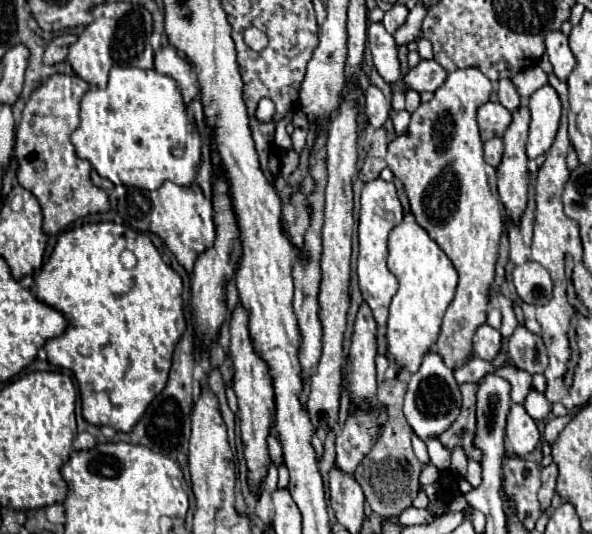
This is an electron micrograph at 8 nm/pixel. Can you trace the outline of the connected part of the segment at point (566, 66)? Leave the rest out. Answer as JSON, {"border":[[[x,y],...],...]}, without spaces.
{"border":[[[552,30],[546,34],[546,52],[550,56],[550,62],[554,66],[554,74],[560,80],[566,80],[568,74],[572,72],[576,60],[574,54],[568,46],[568,36],[562,34],[560,30]]]}

